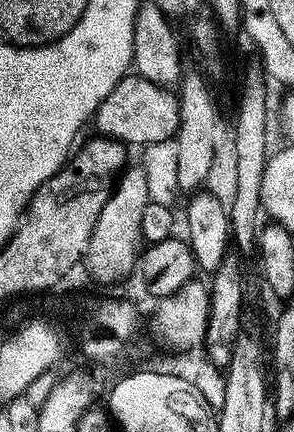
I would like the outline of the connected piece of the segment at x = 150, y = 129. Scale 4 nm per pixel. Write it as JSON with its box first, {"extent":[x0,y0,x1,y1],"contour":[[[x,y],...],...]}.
{"extent":[95,73,180,149],"contour":[[[129,73],[124,80],[102,101],[96,110],[95,134],[105,139],[143,149],[159,143],[170,143],[177,138],[180,130],[180,100],[169,88],[154,85],[135,73]]]}

